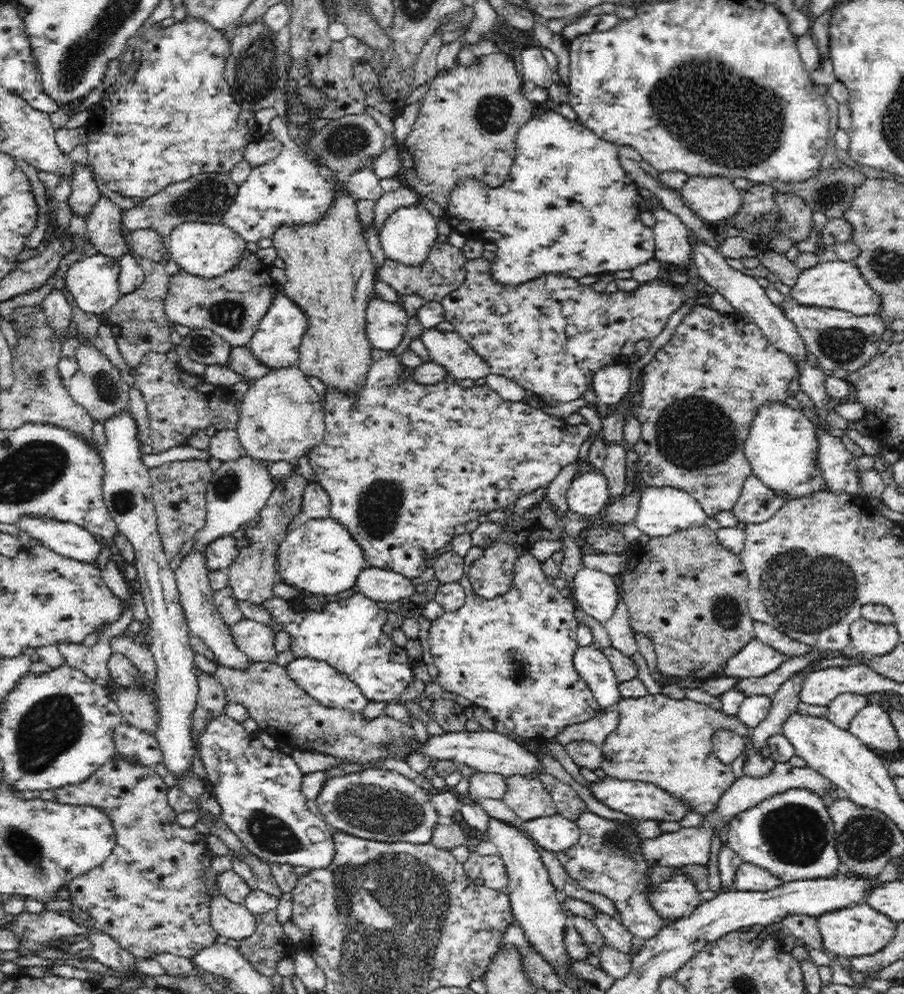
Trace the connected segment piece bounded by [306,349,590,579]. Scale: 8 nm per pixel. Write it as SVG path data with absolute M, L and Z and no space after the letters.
M373 349L373 363L370 365L364 386L357 390L357 395L342 395L342 391L330 391L327 388L323 400L323 413L325 416L325 433L321 443L314 446L306 455L316 476L316 482L328 493L330 497L330 518L336 519L346 530L350 531L352 538L362 547L366 559L366 566L388 569L399 572L406 578L418 578L430 566L431 560L437 553L443 551L446 544L451 544L454 528L476 520L480 514L488 514L492 510L504 509L514 504L521 496L530 494L548 486L558 473L569 464L578 460L582 444L590 434L589 424L572 425L567 419L556 418L540 408L530 407L529 401L507 401L488 385L474 385L464 388L446 381L439 387L435 385L420 384L406 377L400 380L404 365L400 357L392 351Z

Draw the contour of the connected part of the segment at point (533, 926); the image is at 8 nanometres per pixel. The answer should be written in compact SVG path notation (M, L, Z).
M488 817L483 829L490 842L496 845L498 855L504 861L507 882L510 882L508 898L512 904L512 915L520 922L526 939L532 943L532 948L536 948L554 968L562 970L564 962L572 960L568 958L564 941L569 919L564 906L560 906L554 896L557 890L536 849L536 843L527 836L525 831L496 818Z

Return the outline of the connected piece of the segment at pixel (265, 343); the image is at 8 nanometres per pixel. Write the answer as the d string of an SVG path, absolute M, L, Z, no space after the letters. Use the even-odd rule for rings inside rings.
M278 292L270 310L258 323L254 336L248 342L248 349L258 362L270 367L270 370L298 366L299 348L302 334L307 330L307 315L293 303L283 292Z

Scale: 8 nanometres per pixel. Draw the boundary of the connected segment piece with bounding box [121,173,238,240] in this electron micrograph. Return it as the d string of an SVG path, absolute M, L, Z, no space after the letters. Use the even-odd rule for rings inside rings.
M203 173L192 176L186 181L164 188L162 192L148 199L136 201L134 208L122 213L122 230L127 236L141 229L153 229L165 240L174 228L184 222L220 223L234 203L237 191L238 186L228 173Z

